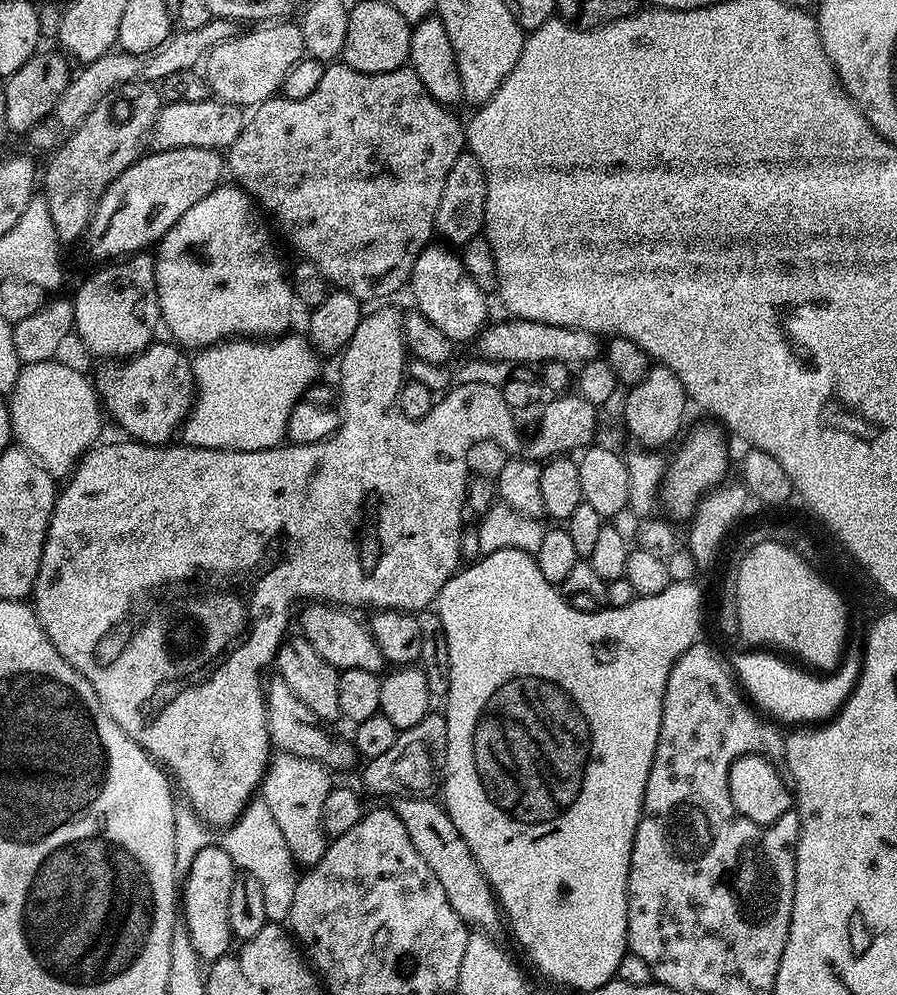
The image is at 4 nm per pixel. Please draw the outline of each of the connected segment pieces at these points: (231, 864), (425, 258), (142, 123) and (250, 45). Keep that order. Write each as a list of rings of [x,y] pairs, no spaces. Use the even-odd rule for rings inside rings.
[[[211,846],[198,852],[188,876],[182,881],[182,919],[189,930],[190,942],[194,942],[194,950],[200,955],[201,961],[211,962],[222,958],[228,955],[233,947],[234,937],[230,930],[230,889],[234,886],[234,878],[237,875],[236,864],[226,850]]]
[[[436,242],[429,243],[428,247],[421,250],[414,262],[414,270],[410,281],[412,296],[416,299],[415,307],[446,334],[457,345],[475,341],[489,323],[488,300],[489,297],[466,274],[463,259],[451,252],[448,246],[439,248]]]
[[[152,82],[125,84],[122,95],[128,99],[128,109],[119,120],[112,116],[107,103],[97,104],[86,119],[51,153],[48,169],[42,172],[42,195],[50,206],[50,222],[54,222],[56,236],[61,245],[68,246],[85,235],[92,212],[100,196],[133,162],[140,159],[140,139],[151,133],[162,107],[160,89]]]
[[[272,22],[267,26],[256,26],[253,32],[237,34],[232,39],[214,46],[202,64],[202,71],[207,79],[211,95],[218,100],[241,106],[255,106],[264,100],[270,100],[283,89],[286,74],[298,61],[305,59],[304,39],[299,23]]]

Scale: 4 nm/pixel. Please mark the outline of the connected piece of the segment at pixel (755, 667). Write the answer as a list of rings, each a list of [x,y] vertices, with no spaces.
[[[744,651],[748,652],[734,653],[732,660],[730,656],[730,667],[739,687],[765,717],[781,725],[792,724],[788,726],[816,726],[831,720],[851,696],[862,667],[857,657],[855,660],[845,655],[842,663],[831,674],[813,674],[771,651]]]

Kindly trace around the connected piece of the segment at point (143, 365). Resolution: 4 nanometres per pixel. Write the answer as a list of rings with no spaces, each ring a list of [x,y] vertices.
[[[153,342],[125,362],[100,366],[104,368],[94,375],[94,387],[107,415],[109,412],[116,419],[125,437],[149,446],[167,445],[171,441],[168,439],[183,429],[196,403],[198,389],[192,360],[184,357],[175,343],[167,343]]]

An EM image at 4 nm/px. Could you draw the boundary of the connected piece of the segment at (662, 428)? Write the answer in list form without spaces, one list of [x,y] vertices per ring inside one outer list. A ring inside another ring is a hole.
[[[663,366],[649,367],[646,378],[642,378],[642,382],[638,382],[638,386],[627,389],[626,395],[628,397],[624,400],[624,424],[628,427],[629,434],[640,443],[637,445],[641,449],[663,449],[663,444],[670,443],[672,439],[675,441],[681,435],[680,427],[684,424],[684,411],[690,408],[690,401],[687,390],[682,386],[678,374],[674,374],[674,370]]]

